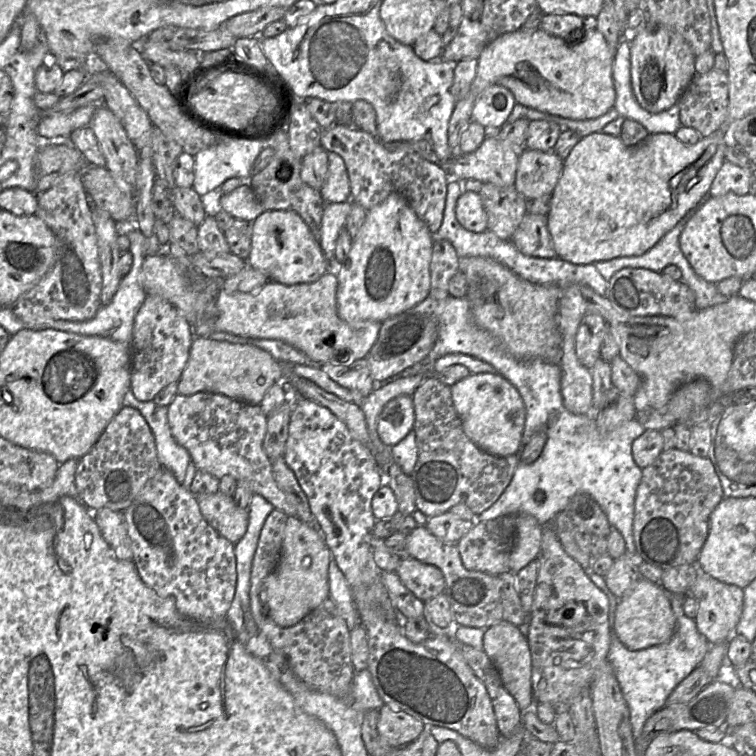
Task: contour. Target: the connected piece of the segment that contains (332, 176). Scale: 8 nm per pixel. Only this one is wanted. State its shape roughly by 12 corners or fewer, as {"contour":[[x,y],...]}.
{"contour":[[328,152],[325,203],[351,201],[343,158]]}

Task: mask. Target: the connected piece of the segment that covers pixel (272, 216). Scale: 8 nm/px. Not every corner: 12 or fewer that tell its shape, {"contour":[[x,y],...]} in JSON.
{"contour":[[300,215],[252,222],[246,263],[270,281],[313,283],[332,268]]}

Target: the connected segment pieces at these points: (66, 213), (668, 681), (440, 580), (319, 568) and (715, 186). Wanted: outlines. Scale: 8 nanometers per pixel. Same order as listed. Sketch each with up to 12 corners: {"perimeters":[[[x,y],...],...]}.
{"perimeters":[[[82,174],[39,194],[54,263],[11,309],[24,324],[90,320],[102,274]],[[609,599],[612,664],[638,752],[646,720],[701,663],[711,645],[694,620],[677,617],[669,641],[629,650],[613,631]],[[406,556],[396,573],[423,602],[444,592],[434,565]],[[289,516],[277,567],[250,586],[258,628],[294,626],[330,599],[331,550]],[[725,160],[709,196],[749,193],[748,172]]]}

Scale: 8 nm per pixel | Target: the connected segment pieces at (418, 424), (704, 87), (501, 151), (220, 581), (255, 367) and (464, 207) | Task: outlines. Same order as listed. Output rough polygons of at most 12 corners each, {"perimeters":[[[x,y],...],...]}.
{"perimeters":[[[450,387],[413,394],[418,459],[409,475],[428,518],[479,516],[510,484],[517,455],[467,437]],[[696,74],[677,104],[681,126],[701,137],[728,115],[729,82]],[[497,136],[454,157],[451,179],[514,186],[519,150]],[[161,466],[124,510],[143,583],[224,619],[235,545]],[[195,337],[177,393],[260,405],[283,364],[256,346]],[[465,192],[456,205],[459,223],[474,233],[488,230],[479,193]]]}

